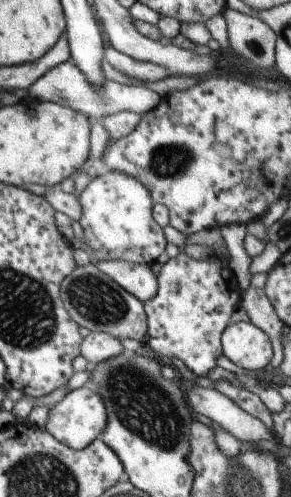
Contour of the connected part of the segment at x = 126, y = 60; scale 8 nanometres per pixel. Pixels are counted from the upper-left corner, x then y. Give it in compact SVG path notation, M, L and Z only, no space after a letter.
M107 44L105 58L116 70L129 78L141 82L156 82L168 76L165 67L157 67L153 63L136 60L134 57L117 51L113 46Z

